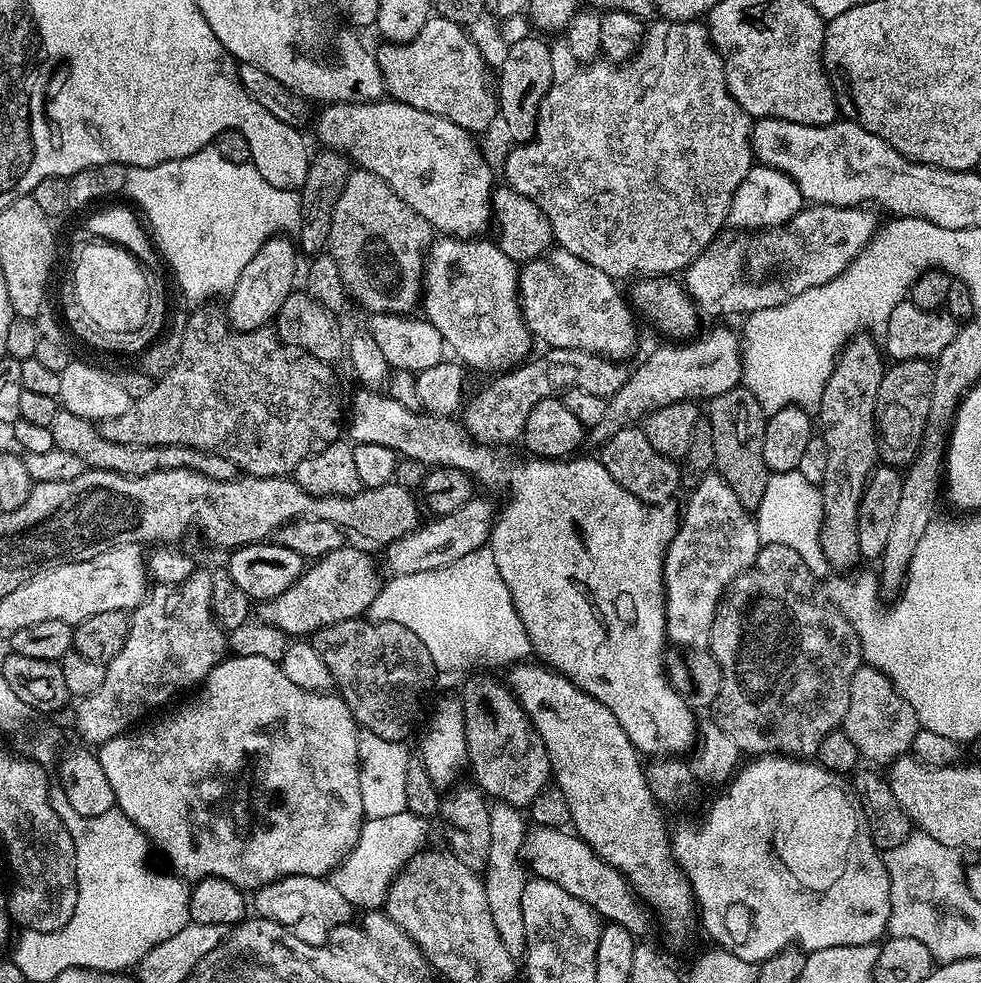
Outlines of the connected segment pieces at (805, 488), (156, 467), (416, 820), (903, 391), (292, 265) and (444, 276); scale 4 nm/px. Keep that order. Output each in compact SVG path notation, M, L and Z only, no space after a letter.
M773 472L766 482L766 490L762 494L762 502L754 510L756 529L761 545L777 544L778 546L790 546L815 576L827 577L830 565L826 554L822 554L822 542L820 531L822 530L822 494L819 487L806 478L802 478L800 472Z
M57 410L54 422L48 427L54 434L54 448L66 450L69 454L78 454L82 458L85 469L101 472L117 472L123 476L141 476L158 472L161 468L182 468L186 462L197 459L198 453L192 448L175 448L174 446L122 446L122 442L110 442L102 438L99 427L86 418L78 418L78 414L70 414Z
M408 811L387 818L365 819L356 844L343 862L330 873L330 882L346 902L360 910L383 909L392 880L421 851L430 832L429 819Z
M898 360L889 363L884 369L882 386L876 391L876 450L879 459L888 466L907 466L916 458L925 443L924 431L929 431L928 415L934 394L935 367L926 360Z
M287 235L271 236L264 243L262 250L250 258L250 262L238 274L238 282L232 287L230 298L230 322L232 327L240 332L249 332L271 325L276 318L276 312L286 302L286 298L297 287L296 256L298 248L292 244Z
M446 235L433 239L424 261L422 309L459 363L469 369L502 370L533 351L534 337L520 312L517 261L502 254L499 243L489 240Z

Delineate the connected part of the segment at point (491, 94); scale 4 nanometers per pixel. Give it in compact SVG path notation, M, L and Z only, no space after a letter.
M437 16L428 17L426 26L410 42L394 44L391 42L381 43L380 49L375 49L374 55L380 73L384 79L384 87L387 95L393 100L402 102L406 106L414 106L414 110L426 110L426 114L434 114L454 122L465 128L469 134L484 132L492 123L498 120L498 96L488 85L488 68L484 65L484 56L480 48L467 36L465 29L459 24L450 22L450 18Z

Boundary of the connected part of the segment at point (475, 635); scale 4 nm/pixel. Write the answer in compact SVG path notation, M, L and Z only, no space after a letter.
M491 547L474 550L445 568L389 581L369 606L367 619L398 622L418 634L437 669L464 668L468 660L515 666L533 655L526 626L522 626L510 590L502 582L502 574L498 574Z

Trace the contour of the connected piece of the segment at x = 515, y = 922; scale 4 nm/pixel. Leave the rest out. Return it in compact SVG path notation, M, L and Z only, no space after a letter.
M493 803L488 810L490 822L490 850L488 863L482 869L482 879L486 890L486 906L490 906L490 918L494 918L494 930L498 930L498 938L502 938L502 946L512 955L512 959L523 961L526 953L524 939L526 926L522 914L522 890L526 890L530 879L522 853L524 851L524 834L526 816L521 809L512 804Z

